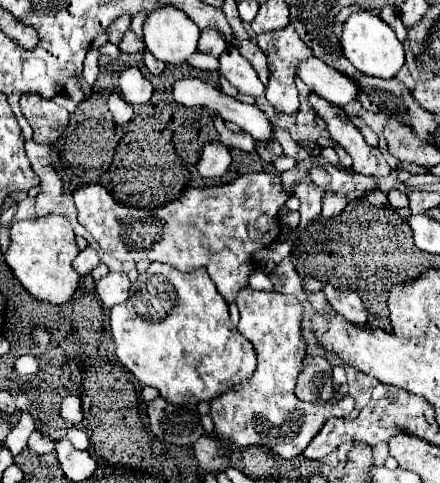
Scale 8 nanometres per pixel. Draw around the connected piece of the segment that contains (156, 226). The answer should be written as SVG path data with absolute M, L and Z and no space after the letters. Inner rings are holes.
M265 172L245 174L215 188L189 188L179 200L155 210L123 206L103 186L73 190L79 224L97 240L103 252L117 260L167 262L181 272L203 266L227 304L247 286L247 278L255 270L251 252L269 246L281 234L277 212L287 198L281 178Z

